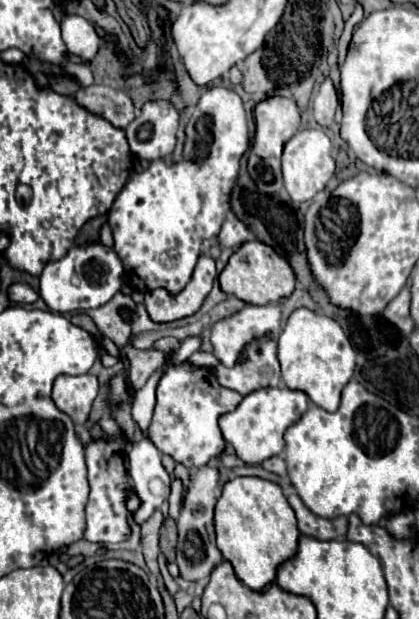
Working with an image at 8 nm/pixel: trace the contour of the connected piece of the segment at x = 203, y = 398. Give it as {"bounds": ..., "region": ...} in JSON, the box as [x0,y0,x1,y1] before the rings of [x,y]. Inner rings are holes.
{"bounds":[150,361,242,467],"region":[[[186,361],[166,369],[158,383],[156,397],[158,403],[150,425],[150,439],[162,453],[174,457],[186,467],[202,467],[224,451],[226,441],[220,433],[218,419],[236,409],[236,405],[242,401],[240,393],[218,385],[212,371],[192,369]]]}

